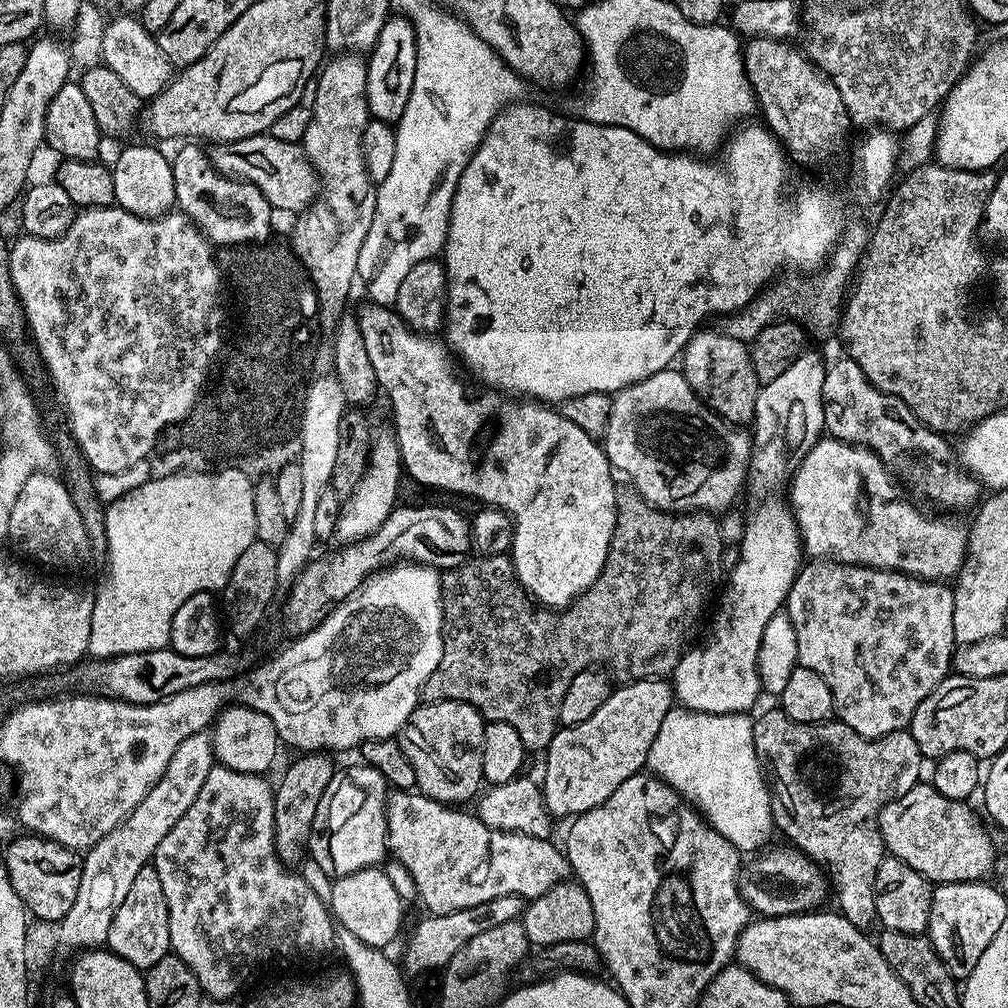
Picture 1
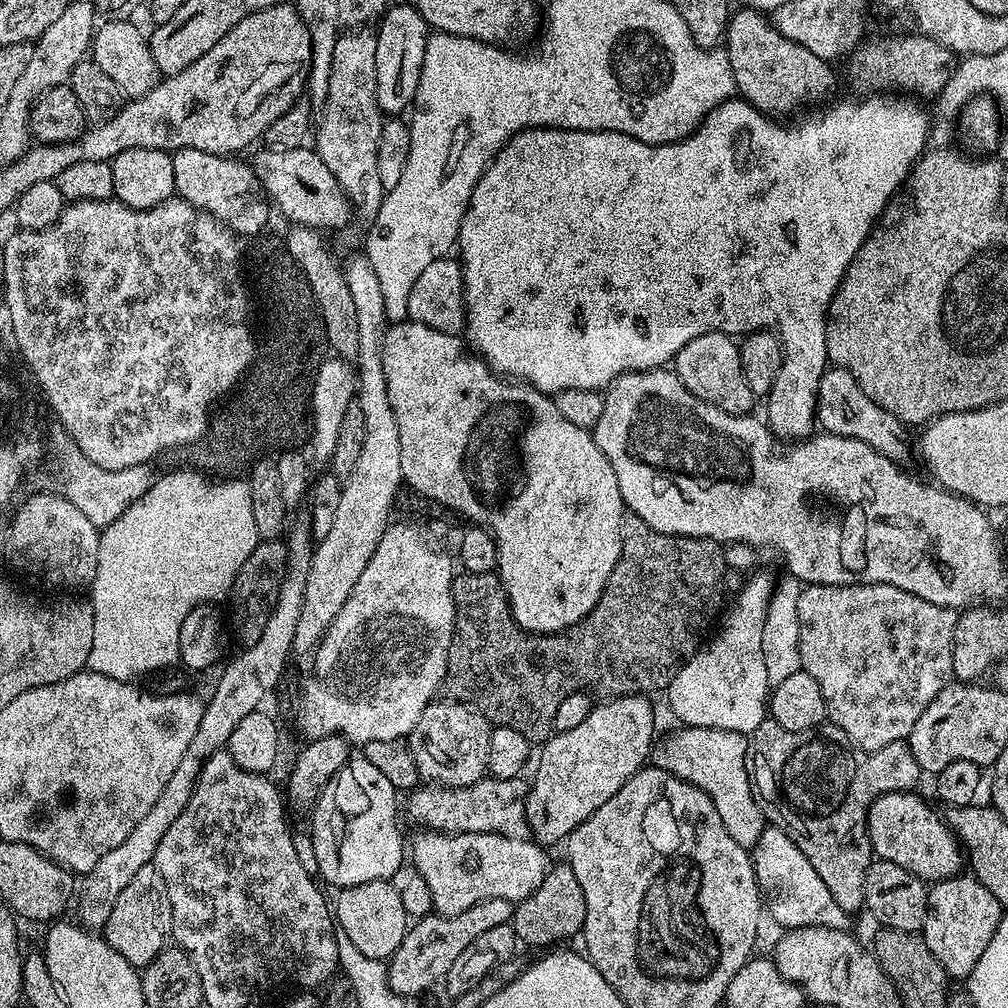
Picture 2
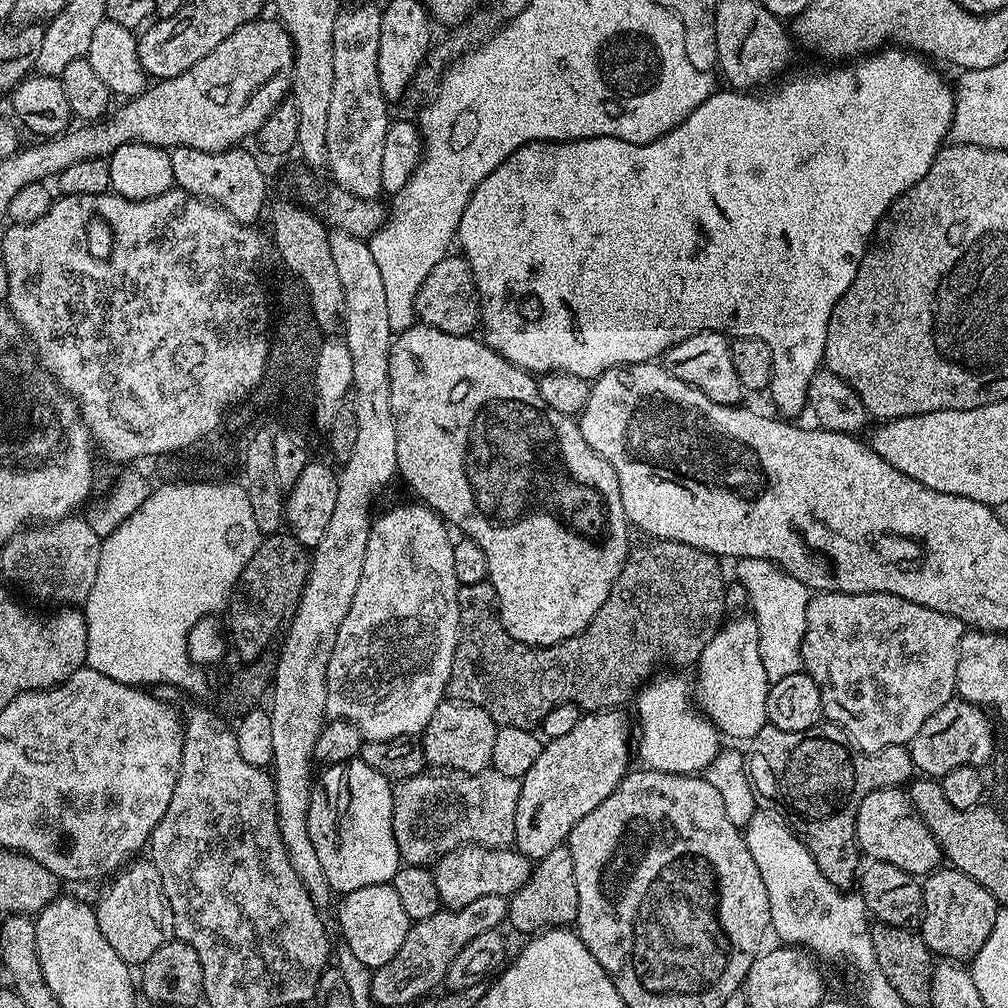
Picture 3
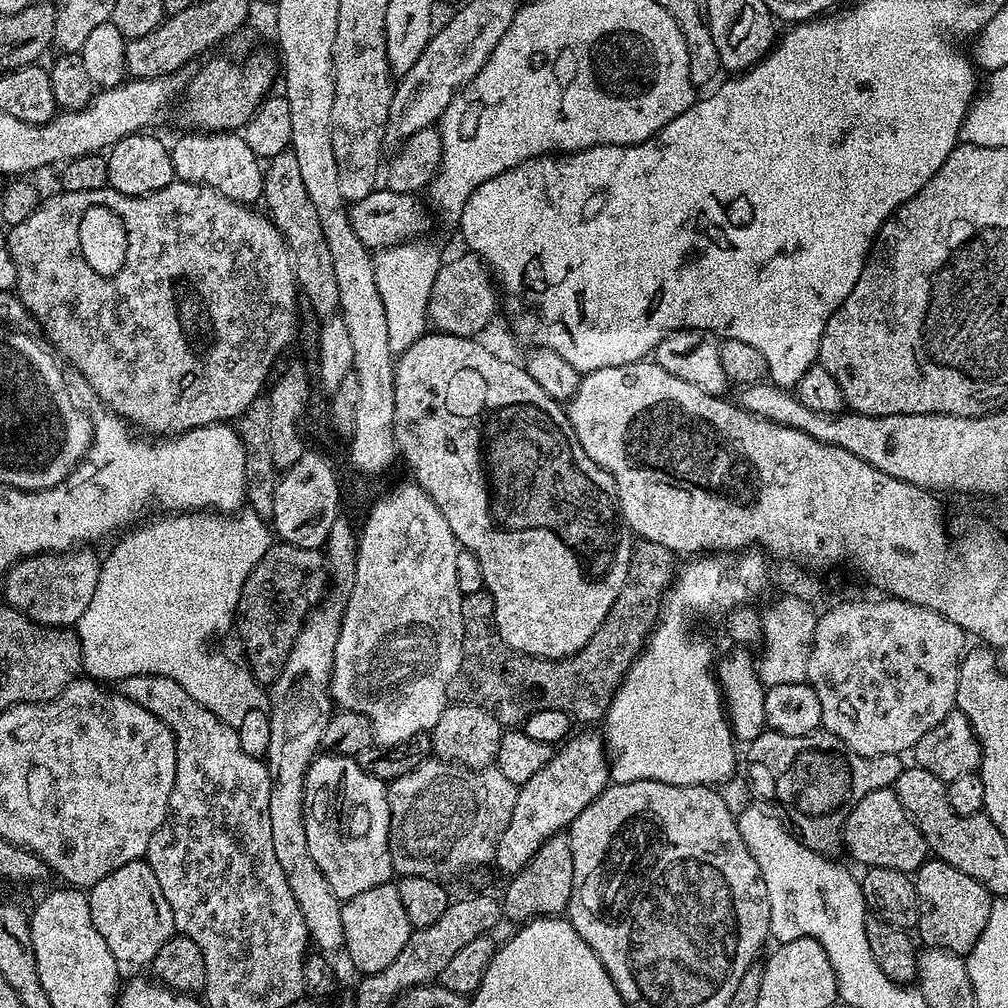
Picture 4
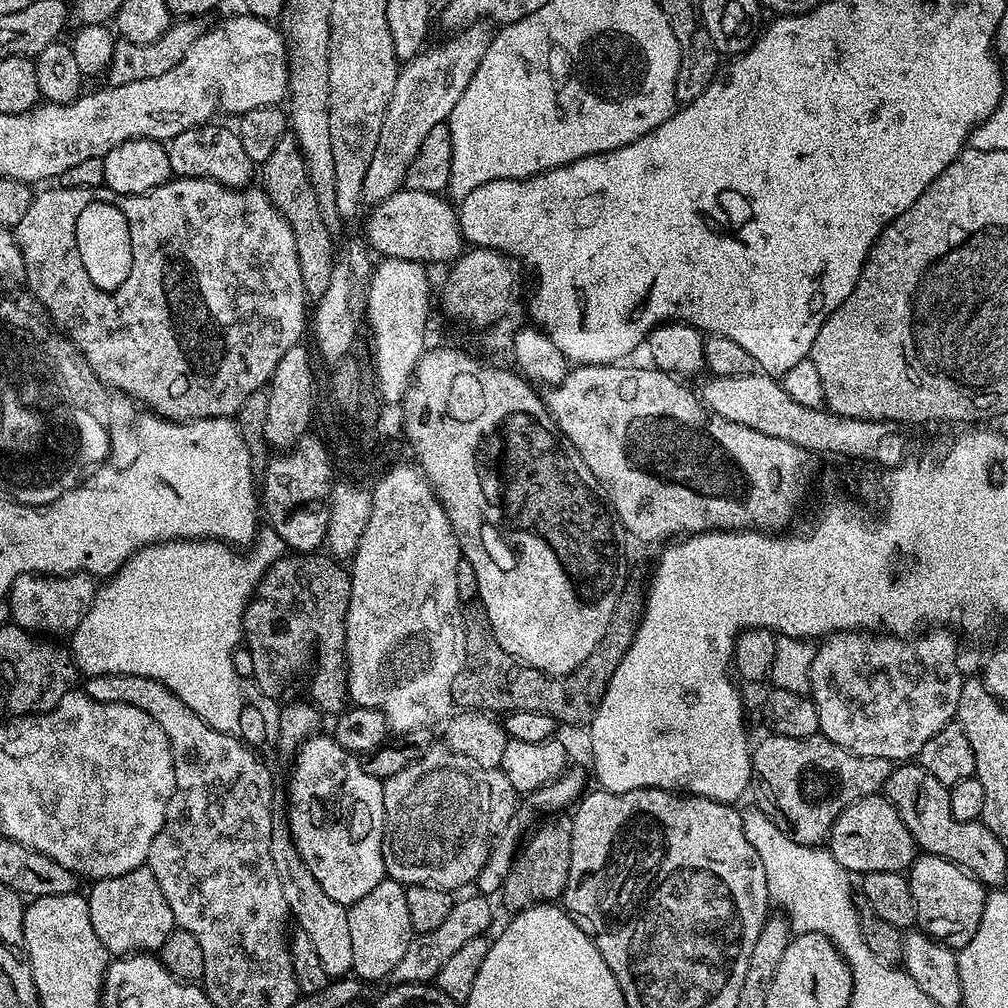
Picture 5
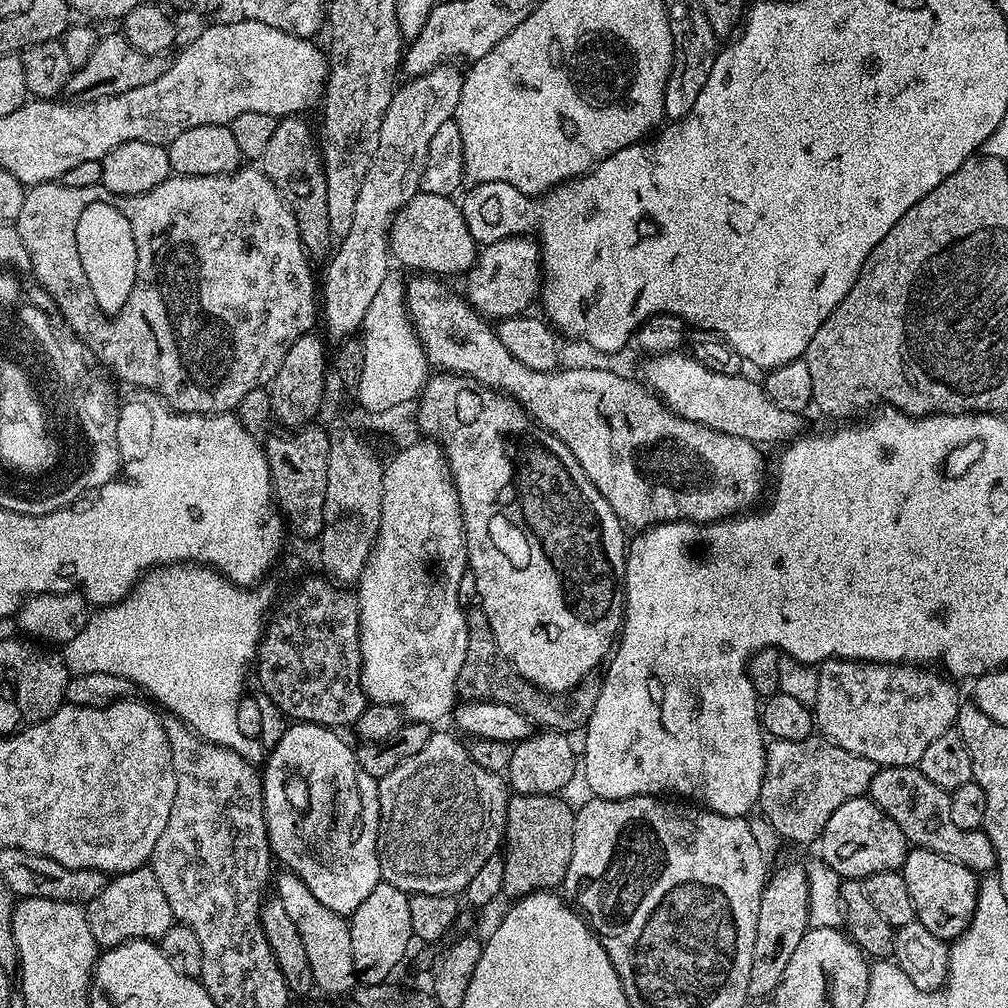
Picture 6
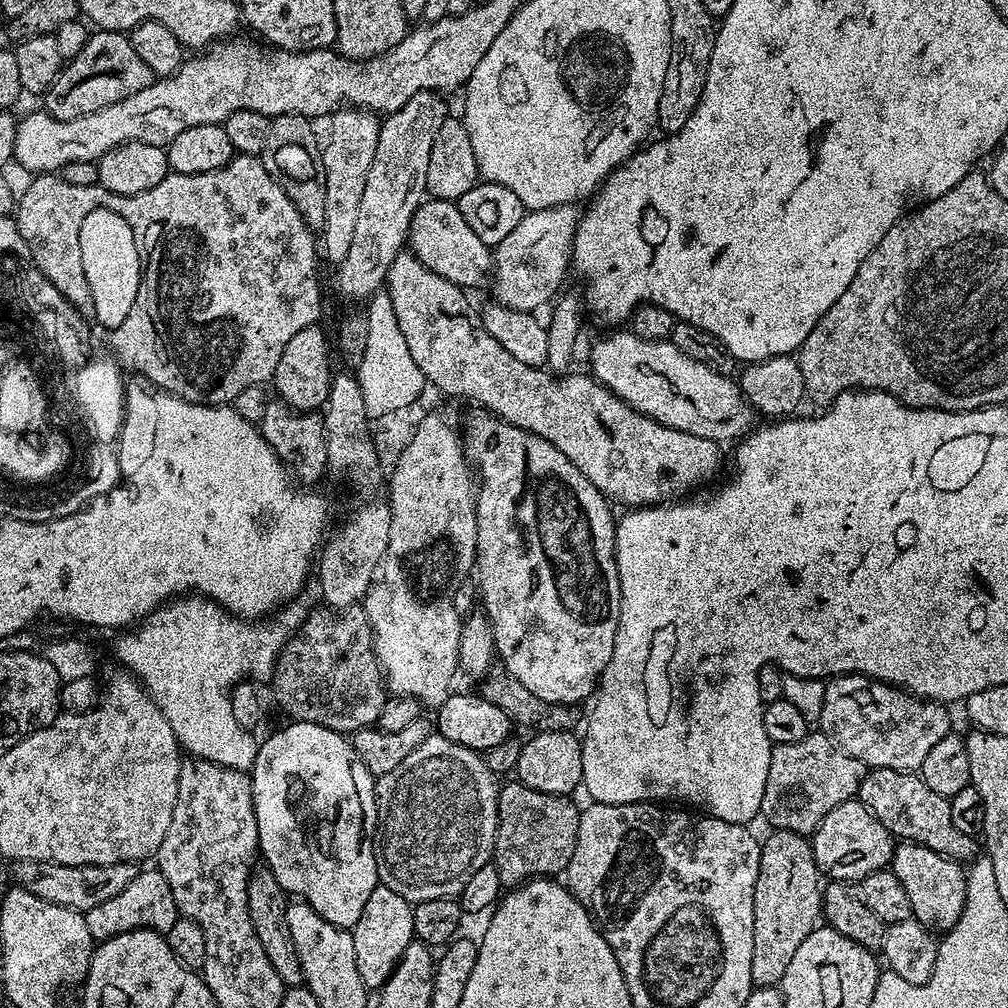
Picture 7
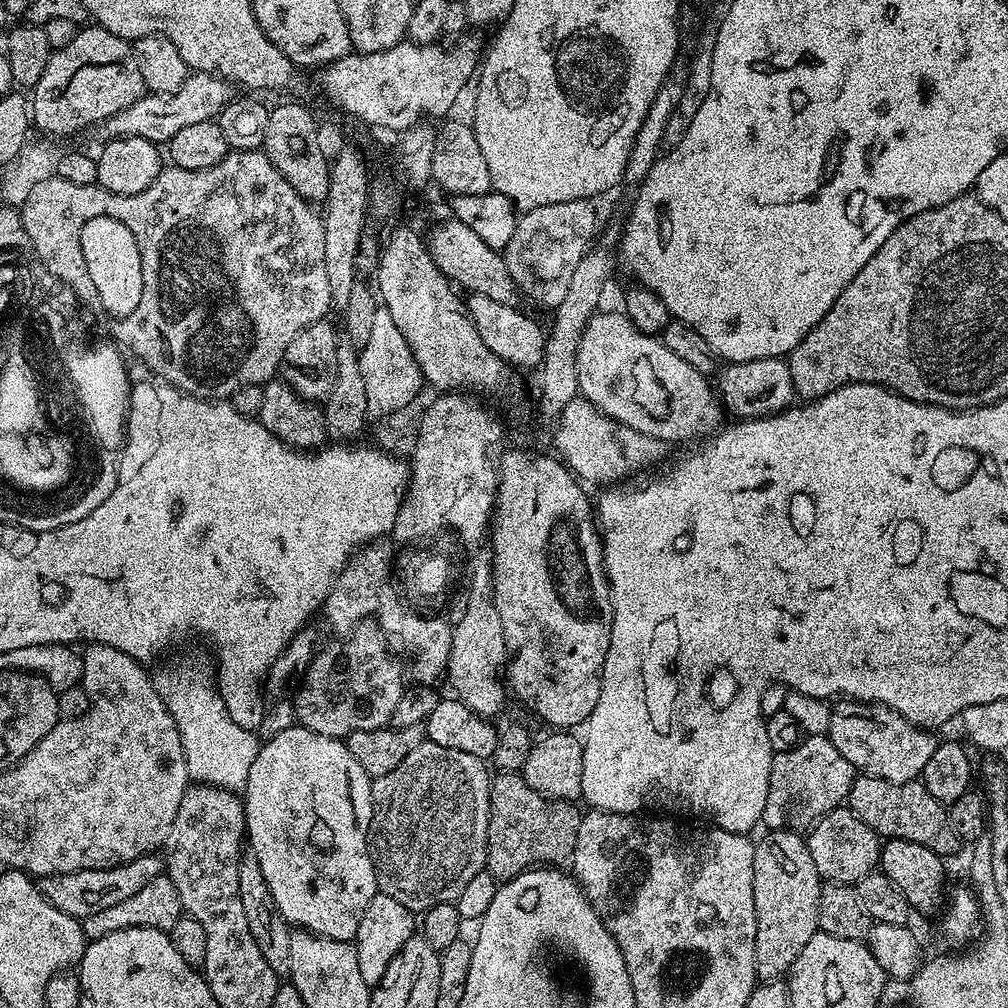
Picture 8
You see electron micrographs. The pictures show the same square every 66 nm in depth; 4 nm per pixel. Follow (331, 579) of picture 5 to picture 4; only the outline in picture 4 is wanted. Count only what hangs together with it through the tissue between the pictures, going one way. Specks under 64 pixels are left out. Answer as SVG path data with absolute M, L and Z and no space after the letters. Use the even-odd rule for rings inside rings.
M273 542L266 550L266 554L262 554L262 562L258 562L258 566L254 566L254 570L250 570L250 578L238 598L234 621L234 632L240 635L240 640L244 643L244 652L248 655L249 662L247 661L247 663L253 669L268 668L271 664L279 666L286 662L292 649L292 643L298 638L304 620L324 599L329 584L324 553L319 549Z

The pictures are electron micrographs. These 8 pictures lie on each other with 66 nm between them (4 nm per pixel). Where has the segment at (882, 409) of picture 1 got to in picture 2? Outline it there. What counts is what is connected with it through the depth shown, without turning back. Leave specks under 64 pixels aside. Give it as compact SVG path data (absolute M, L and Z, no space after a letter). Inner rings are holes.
M829 366L825 368L822 378L818 382L816 391L816 418L815 423L820 424L825 433L830 436L845 436L854 438L858 442L866 442L874 450L878 450L886 458L898 459L904 462L908 454L904 449L908 444L904 441L905 425L894 414L882 410L876 402L868 397L858 386L854 374L845 368Z

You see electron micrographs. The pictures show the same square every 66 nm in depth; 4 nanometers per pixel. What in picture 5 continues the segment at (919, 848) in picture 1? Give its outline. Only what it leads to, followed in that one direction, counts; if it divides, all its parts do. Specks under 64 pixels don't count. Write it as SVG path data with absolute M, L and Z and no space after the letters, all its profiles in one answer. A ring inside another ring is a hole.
M883 794L864 796L846 806L846 810L842 810L842 814L838 814L838 818L832 823L826 847L849 874L907 873L918 855L914 838L910 830L906 830L906 822L902 822L896 807Z

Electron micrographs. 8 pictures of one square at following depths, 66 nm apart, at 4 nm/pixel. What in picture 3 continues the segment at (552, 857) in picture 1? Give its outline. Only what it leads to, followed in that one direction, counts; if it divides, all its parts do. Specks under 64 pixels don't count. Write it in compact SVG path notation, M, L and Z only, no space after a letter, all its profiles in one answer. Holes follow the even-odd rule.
M466 844L448 852L431 869L444 908L461 908L474 902L474 898L486 898L486 894L509 897L527 882L532 870L530 861L511 847L482 848L478 844Z

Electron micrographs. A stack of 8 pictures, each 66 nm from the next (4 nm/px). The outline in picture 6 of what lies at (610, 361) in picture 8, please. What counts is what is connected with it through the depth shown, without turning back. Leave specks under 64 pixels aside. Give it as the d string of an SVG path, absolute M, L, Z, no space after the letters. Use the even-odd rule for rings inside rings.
M680 350L645 361L643 383L663 400L671 412L690 422L710 426L722 434L749 440L757 446L791 442L805 431L805 417L801 413L778 406L764 392L763 383L756 381L755 384L747 380L747 375L714 374L714 370L702 366Z

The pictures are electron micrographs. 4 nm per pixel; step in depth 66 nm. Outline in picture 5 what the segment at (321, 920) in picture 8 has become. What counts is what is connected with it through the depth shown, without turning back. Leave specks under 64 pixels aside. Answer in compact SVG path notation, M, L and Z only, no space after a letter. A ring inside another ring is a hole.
M317 734L300 745L291 761L292 777L288 780L288 812L286 823L296 853L306 862L306 870L318 878L318 886L326 890L334 902L350 906L358 898L366 898L378 882L386 878L382 858L382 834L384 833L384 785L366 774L363 763L353 753L342 750L331 736Z

